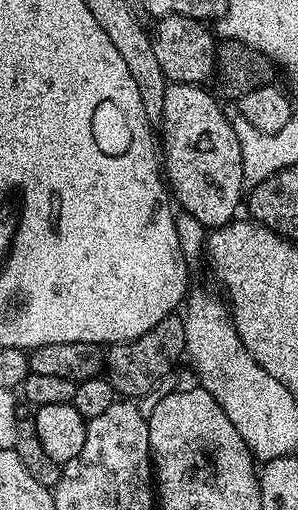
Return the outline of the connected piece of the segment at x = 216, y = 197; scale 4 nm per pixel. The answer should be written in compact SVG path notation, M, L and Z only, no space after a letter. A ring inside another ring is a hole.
M168 84L167 90L165 91L165 111L163 112L163 123L161 126L161 132L163 132L163 137L161 133L161 165L165 170L166 184L169 186L174 200L177 202L178 208L184 213L193 215L193 219L200 221L208 230L213 230L218 229L221 225L228 225L230 221L236 220L238 213L235 212L241 209L241 202L245 197L245 186L243 184L240 144L237 143L237 138L233 135L233 128L229 125L228 120L225 119L222 104L219 101L215 102L205 90L206 88L198 85Z

